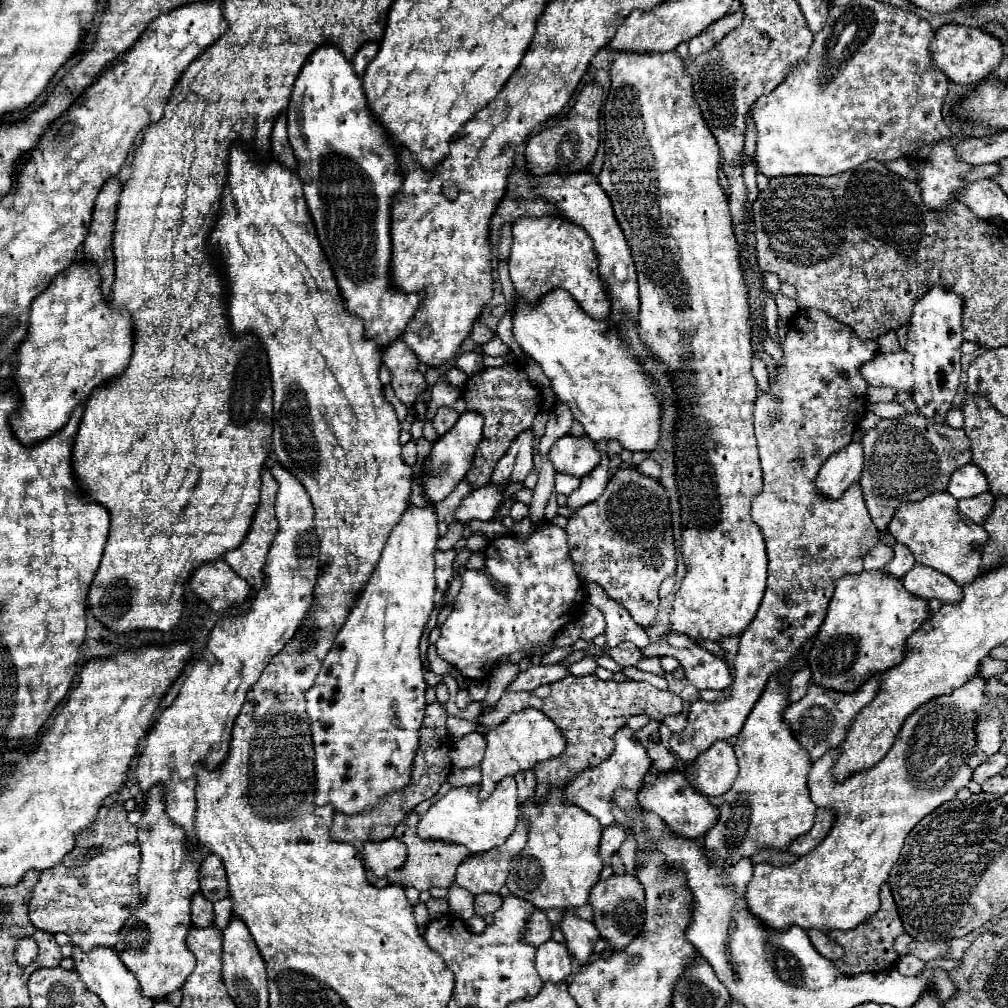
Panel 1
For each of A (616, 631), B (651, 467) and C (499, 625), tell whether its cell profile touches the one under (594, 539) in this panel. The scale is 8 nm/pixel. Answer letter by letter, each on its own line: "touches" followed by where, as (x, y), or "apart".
A: touches (617, 602)
B: touches (645, 475)
C: touches (568, 546)

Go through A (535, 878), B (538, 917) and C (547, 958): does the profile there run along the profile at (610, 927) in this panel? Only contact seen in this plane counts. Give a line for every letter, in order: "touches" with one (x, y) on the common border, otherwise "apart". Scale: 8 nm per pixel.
A: touches (590, 890)
B: apart
C: apart

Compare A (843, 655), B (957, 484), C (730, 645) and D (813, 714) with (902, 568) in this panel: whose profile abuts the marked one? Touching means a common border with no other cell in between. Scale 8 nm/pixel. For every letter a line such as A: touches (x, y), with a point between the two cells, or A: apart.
A: touches (891, 574)
B: apart
C: apart
D: apart

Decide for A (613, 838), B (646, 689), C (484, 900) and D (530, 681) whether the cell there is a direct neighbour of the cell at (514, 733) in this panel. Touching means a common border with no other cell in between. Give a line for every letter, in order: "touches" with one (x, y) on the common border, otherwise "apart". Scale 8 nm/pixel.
A: apart
B: touches (549, 718)
C: apart
D: apart

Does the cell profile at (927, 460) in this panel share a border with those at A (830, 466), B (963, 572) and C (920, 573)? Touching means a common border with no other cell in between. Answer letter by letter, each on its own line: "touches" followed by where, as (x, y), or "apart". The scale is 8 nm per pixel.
A: touches (863, 460)
B: touches (911, 502)
C: apart

